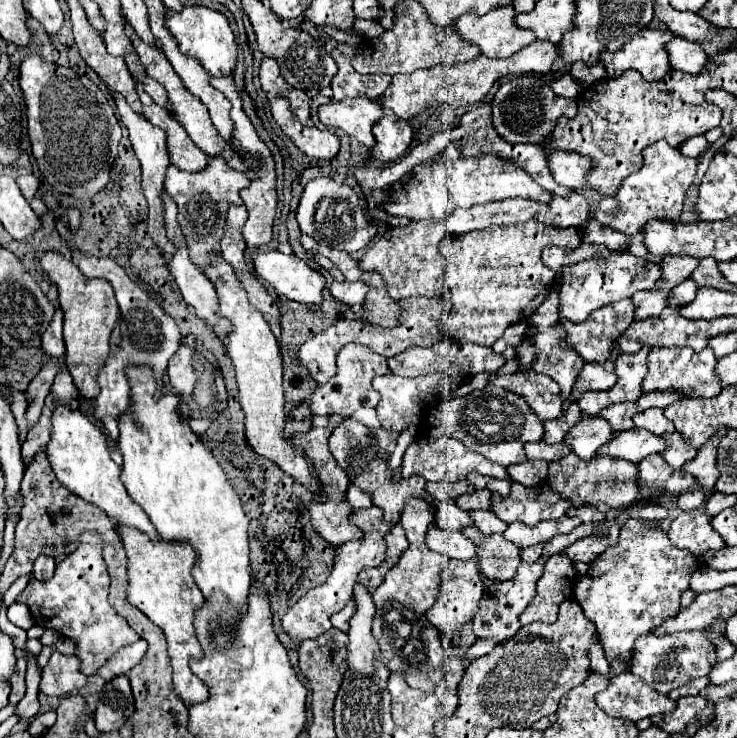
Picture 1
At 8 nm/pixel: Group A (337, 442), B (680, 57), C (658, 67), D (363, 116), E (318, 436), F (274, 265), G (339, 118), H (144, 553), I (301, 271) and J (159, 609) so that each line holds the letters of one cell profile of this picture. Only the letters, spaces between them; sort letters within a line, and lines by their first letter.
A
B
C
D G
E
F I
H J

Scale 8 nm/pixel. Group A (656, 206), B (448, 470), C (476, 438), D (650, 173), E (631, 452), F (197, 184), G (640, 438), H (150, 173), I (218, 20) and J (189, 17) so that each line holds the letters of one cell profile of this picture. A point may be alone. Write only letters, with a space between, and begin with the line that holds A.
A D
B
C
E G
F
H
I J

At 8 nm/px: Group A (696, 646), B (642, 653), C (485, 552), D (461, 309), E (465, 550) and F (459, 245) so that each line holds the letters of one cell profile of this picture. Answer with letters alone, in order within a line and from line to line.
A B
C
D F
E

